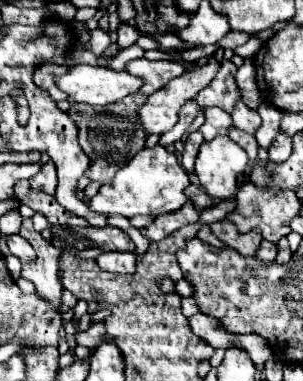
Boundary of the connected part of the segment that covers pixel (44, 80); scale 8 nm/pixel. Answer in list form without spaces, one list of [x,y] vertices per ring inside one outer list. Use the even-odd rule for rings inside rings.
[[[40,66],[34,74],[34,82],[48,90],[50,96],[54,96],[54,100],[66,100],[66,92],[62,92],[56,84],[54,84],[54,76],[62,76],[62,72],[66,72],[66,66]]]

